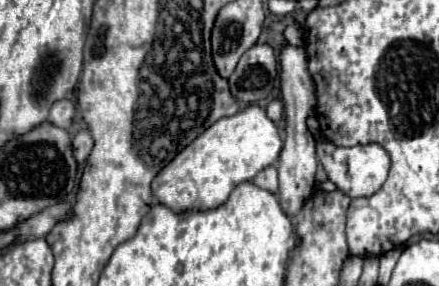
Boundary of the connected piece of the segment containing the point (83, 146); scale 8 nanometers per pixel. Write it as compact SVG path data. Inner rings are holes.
M88 129L78 131L76 137L74 137L74 159L76 159L78 163L84 163L84 161L88 159L90 151L92 151L92 145L94 145L94 141L92 141Z

